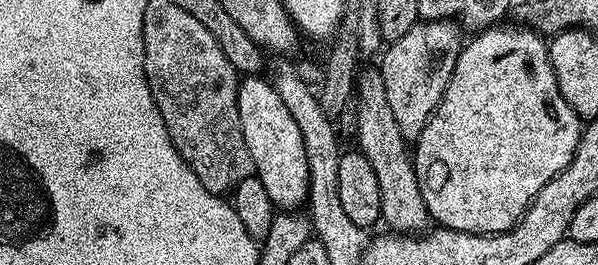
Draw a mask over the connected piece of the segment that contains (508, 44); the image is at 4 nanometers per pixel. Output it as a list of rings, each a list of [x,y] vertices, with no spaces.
[[[493,27],[486,29],[475,34],[476,37],[472,42],[465,44],[461,48],[458,55],[458,63],[454,67],[454,75],[450,75],[450,83],[444,92],[444,98],[441,99],[440,105],[432,114],[432,118],[426,123],[426,127],[422,131],[422,135],[414,143],[414,160],[416,163],[416,174],[418,175],[418,187],[422,187],[422,199],[426,199],[426,207],[428,208],[428,216],[437,226],[445,229],[457,229],[463,233],[504,233],[507,229],[513,229],[515,225],[520,222],[520,216],[524,214],[530,207],[530,203],[538,195],[538,191],[542,191],[542,187],[546,187],[546,183],[550,183],[550,179],[554,179],[560,174],[561,171],[568,166],[570,159],[574,155],[574,151],[580,142],[580,135],[582,132],[581,118],[576,116],[576,112],[570,107],[570,103],[566,103],[566,99],[562,99],[562,91],[558,91],[558,79],[554,75],[554,67],[548,58],[548,47],[545,38],[537,33],[535,29],[527,27],[519,27],[520,29],[500,29],[504,27]]]

